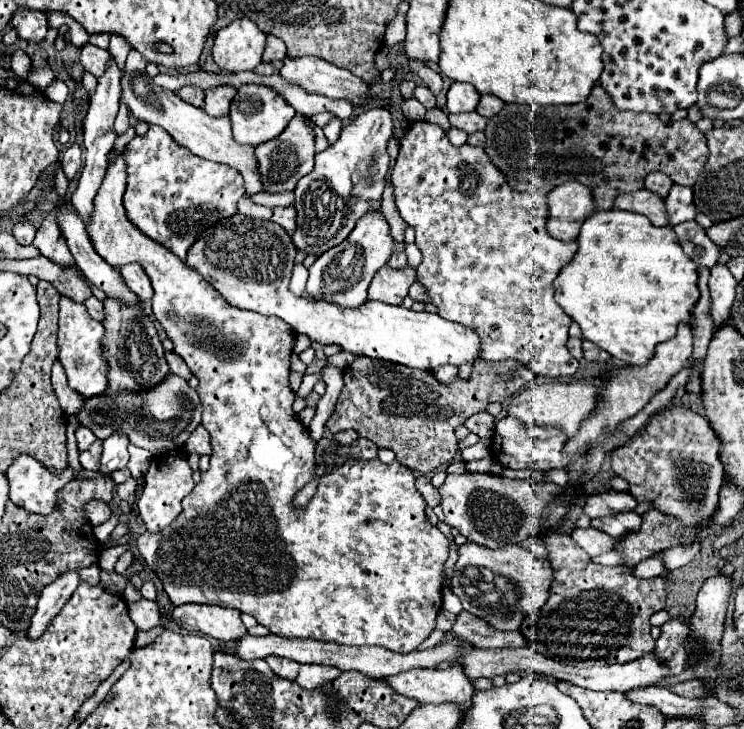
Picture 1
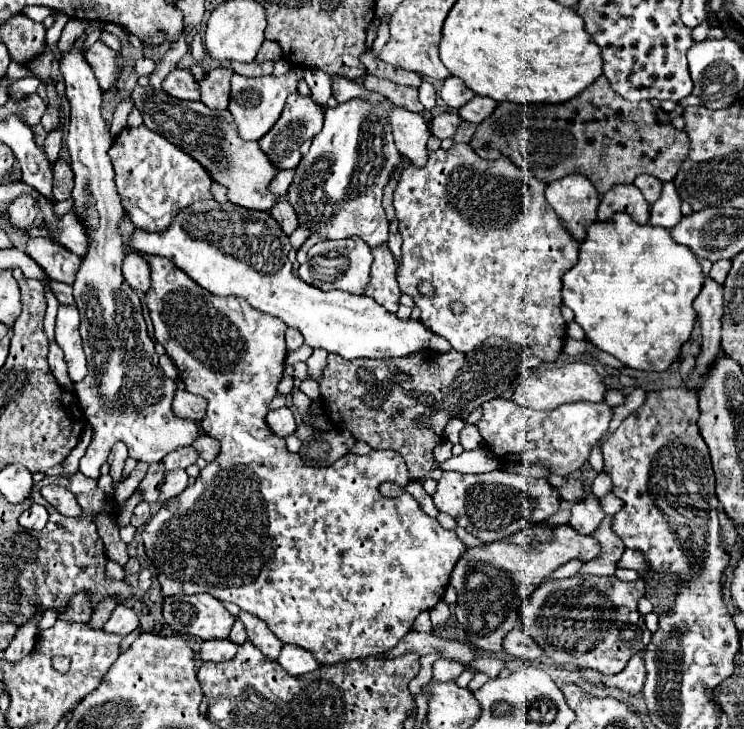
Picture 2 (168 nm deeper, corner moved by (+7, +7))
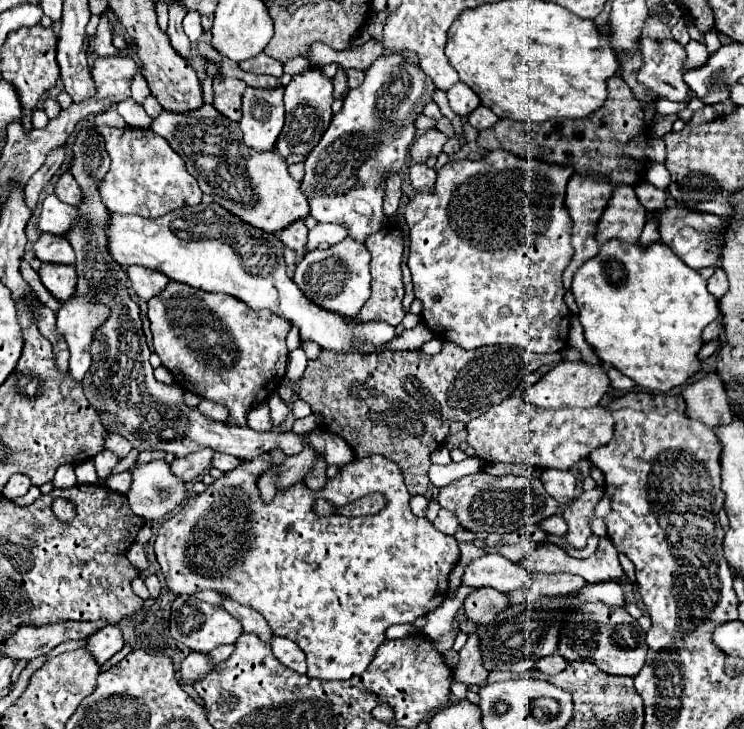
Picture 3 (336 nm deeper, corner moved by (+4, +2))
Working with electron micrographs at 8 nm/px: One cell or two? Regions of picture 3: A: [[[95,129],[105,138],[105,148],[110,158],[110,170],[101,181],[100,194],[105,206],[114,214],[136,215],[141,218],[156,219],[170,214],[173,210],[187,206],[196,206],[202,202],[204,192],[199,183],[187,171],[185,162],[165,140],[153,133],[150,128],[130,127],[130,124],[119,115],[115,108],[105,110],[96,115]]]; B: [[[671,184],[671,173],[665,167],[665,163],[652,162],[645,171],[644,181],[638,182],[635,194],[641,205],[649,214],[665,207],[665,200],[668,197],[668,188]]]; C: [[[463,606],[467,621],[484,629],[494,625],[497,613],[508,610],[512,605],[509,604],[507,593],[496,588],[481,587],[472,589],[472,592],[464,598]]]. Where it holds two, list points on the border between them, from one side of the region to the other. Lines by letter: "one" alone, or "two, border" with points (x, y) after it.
A: two, border (95, 127), (105, 125), (122, 128), (129, 127)
B: two, border (644, 179), (659, 189), (667, 191)
C: one

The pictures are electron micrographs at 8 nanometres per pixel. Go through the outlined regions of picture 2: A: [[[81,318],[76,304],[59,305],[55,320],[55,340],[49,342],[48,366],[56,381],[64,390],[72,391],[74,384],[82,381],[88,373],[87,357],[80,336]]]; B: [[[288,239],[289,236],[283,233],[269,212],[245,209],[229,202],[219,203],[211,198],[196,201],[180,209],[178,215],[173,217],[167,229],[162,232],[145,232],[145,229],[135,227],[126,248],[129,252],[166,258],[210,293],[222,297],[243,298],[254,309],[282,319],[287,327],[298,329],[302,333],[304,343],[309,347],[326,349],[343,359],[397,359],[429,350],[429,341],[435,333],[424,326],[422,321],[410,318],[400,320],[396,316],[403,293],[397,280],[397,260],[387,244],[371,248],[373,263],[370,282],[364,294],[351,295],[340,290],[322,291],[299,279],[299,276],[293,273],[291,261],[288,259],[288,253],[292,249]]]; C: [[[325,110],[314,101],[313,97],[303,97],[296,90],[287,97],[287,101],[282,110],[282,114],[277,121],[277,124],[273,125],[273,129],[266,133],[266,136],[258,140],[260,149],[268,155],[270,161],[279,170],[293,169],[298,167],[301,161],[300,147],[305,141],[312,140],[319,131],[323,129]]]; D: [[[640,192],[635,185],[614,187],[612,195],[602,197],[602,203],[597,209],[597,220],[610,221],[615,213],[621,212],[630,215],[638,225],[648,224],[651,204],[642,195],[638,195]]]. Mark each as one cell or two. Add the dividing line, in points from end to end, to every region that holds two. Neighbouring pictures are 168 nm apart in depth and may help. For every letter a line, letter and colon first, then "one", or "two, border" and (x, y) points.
A: two, border (55, 340), (63, 353), (67, 376), (74, 383)
B: two, border (362, 294), (369, 296), (395, 314)
C: one
D: one

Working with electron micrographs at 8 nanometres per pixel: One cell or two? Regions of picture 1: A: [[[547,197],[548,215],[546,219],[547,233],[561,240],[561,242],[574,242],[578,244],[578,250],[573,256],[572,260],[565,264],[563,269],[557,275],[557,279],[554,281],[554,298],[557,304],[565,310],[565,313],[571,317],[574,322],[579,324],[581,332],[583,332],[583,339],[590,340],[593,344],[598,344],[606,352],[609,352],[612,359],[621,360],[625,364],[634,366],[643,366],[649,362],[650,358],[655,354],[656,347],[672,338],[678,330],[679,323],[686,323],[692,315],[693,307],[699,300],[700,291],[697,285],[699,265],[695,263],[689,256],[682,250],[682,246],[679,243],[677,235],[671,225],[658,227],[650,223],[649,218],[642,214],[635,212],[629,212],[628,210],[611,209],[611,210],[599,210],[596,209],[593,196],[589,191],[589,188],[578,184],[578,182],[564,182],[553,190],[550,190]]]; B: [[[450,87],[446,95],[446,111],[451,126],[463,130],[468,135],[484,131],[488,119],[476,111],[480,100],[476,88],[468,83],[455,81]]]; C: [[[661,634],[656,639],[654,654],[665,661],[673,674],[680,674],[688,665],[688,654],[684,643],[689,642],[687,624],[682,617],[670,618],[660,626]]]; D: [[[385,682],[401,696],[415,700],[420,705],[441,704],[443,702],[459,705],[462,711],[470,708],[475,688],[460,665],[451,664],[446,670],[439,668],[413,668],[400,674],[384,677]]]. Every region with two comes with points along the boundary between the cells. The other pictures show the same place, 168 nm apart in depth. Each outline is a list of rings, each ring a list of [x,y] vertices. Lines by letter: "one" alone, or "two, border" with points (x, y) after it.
A: two, border (596, 209), (581, 223), (575, 238), (576, 240)
B: two, border (475, 111), (461, 112), (448, 113)
C: one
D: one

